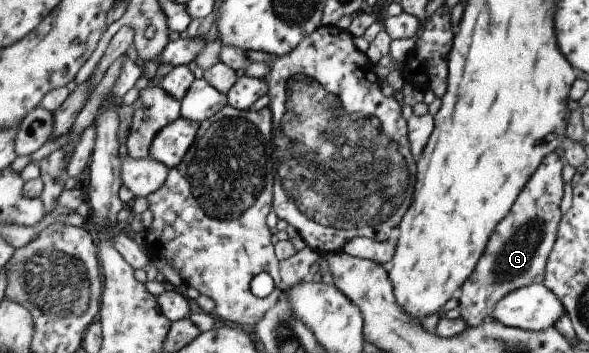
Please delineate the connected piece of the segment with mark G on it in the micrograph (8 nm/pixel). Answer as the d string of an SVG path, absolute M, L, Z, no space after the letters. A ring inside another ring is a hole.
M558 151L548 153L517 195L509 213L489 235L489 241L486 241L474 270L456 294L460 318L467 326L473 327L490 319L491 310L505 294L529 284L542 283L545 264L562 216L559 201L563 193L563 165L564 161Z

